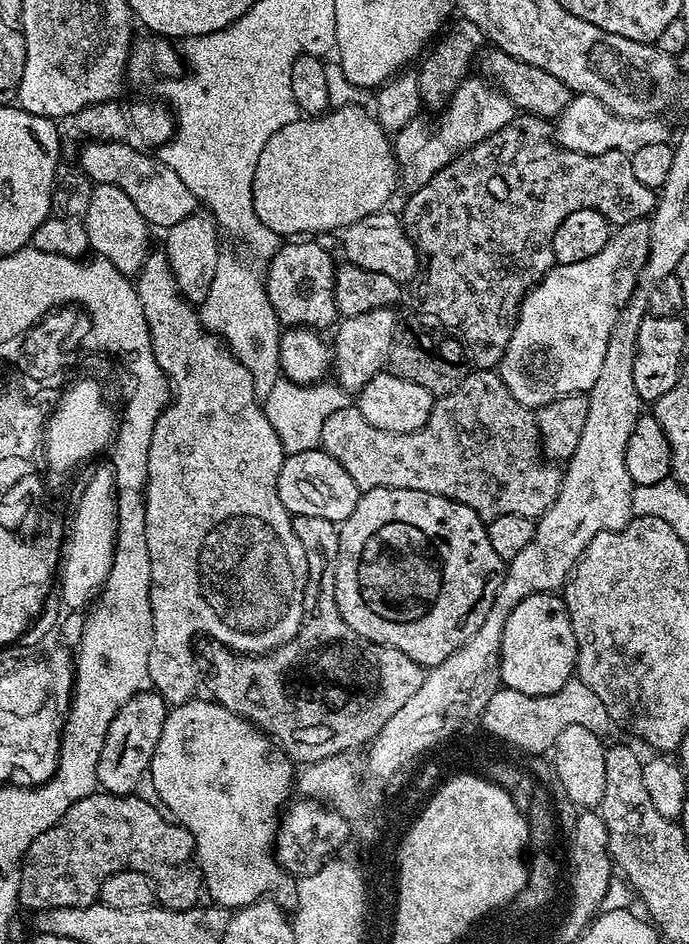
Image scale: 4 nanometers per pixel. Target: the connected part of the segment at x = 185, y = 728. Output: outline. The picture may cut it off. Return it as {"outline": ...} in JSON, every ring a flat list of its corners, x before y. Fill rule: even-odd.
{"outline":[[193,698,187,700,186,703,177,704,169,711,166,722,162,726,162,738,158,738,158,746,154,750,154,758,152,759,152,767,150,769,150,784,152,780,152,788,156,791,157,796,155,796,155,799,171,813,175,823,192,831,192,837,196,840,195,859,198,861,198,868,202,873,203,880,205,876,204,884,208,887,209,898,212,899,209,901,211,901,213,905,222,908,239,910,245,908,247,904,254,904,257,900,261,899,274,884,274,880,271,880,268,876,276,876,279,872,282,872,281,865,274,855,274,845,278,840,278,817,281,815,280,807,282,807,284,803,286,803,285,805,289,803,288,795,294,792,294,776,292,780,292,767,294,767,294,764,283,748,277,746,269,737,265,736,263,732,253,727,249,721,244,719,241,713,230,711,215,699,200,699,201,698]]}

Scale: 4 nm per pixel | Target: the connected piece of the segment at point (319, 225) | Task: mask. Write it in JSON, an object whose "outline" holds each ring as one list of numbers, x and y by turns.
{"outline":[[348,104,345,108,333,107,331,110,313,115,311,118,298,118,294,122,290,122,286,126,282,126,282,130,278,130,270,138,270,142,266,142,266,146,262,150,262,154,258,154,258,166,254,170,254,182,252,183,252,205,256,211,257,218,280,238,296,238,299,232,332,232,349,228,354,222,358,222,362,218,366,218,370,214,381,211,385,207,384,204,392,196,392,191,396,188,396,168,398,161,394,155,393,145,390,143,389,133,380,128,375,115,363,112,360,108]]}

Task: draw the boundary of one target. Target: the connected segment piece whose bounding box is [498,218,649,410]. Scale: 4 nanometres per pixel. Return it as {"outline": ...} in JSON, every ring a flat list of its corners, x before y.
{"outline":[[632,218,629,224,624,224,621,228,617,227,615,231,612,233,612,237,606,242,606,246,602,250,598,250,598,254,594,254,594,258,586,258,586,262,574,262,573,264,561,264,559,266,554,266,549,270,542,279,529,290,528,293,525,294,523,302,520,304,520,311,516,313,516,322,512,326,512,333,510,334,510,342,506,346,506,350,504,351,504,357,501,358,498,365,498,377,503,382,504,387,511,399,515,401,517,405,521,409,524,410,539,410,544,407,546,404,553,404,556,400,561,400,564,396,574,396,577,394,587,394,591,392,592,387,594,386,594,382,598,382,598,370,602,370,602,358,606,358,606,346,610,342,610,334,614,330,614,326,618,322,618,318,620,317,620,312,628,305,628,300,631,298,632,293,636,291,638,287,638,281,640,278,640,272,644,268,644,263,648,261,648,229,649,225,645,223,643,219,640,218]]}

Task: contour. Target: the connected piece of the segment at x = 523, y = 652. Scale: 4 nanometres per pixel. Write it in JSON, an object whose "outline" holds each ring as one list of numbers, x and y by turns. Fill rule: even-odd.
{"outline":[[536,592,530,598,518,602,506,618,500,643,500,683,531,696,552,696,561,686,573,679,576,671,576,639,570,622,568,608,556,592]]}

